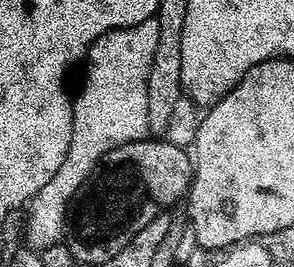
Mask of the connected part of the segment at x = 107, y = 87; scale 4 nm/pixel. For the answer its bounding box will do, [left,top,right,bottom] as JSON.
[25,19,158,251]

